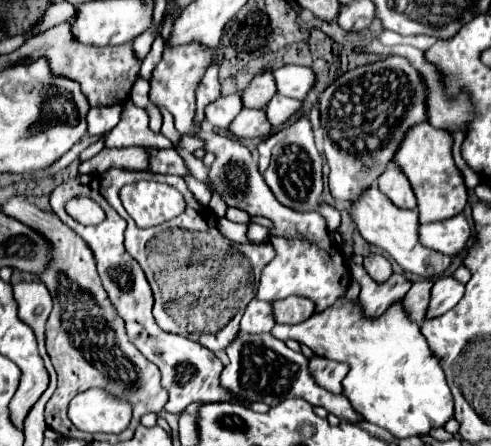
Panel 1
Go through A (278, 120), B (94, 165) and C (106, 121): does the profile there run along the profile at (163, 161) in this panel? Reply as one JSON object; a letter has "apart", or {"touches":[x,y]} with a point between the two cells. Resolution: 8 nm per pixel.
{"A":"apart","B":{"touches":[148,158]},"C":"apart"}

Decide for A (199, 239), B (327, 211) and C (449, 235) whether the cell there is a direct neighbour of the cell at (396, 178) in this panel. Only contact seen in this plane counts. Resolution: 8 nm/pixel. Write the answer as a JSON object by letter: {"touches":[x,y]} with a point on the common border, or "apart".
{"A":"apart","B":"apart","C":"apart"}

